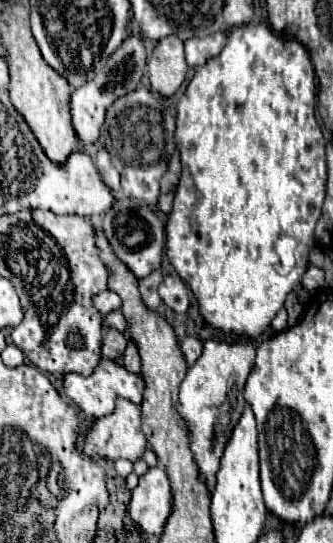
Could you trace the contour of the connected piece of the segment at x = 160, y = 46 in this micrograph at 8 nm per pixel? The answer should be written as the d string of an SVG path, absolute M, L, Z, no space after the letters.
M177 35L163 37L153 49L147 61L147 69L153 91L163 97L171 97L173 93L177 93L187 75L183 41Z

